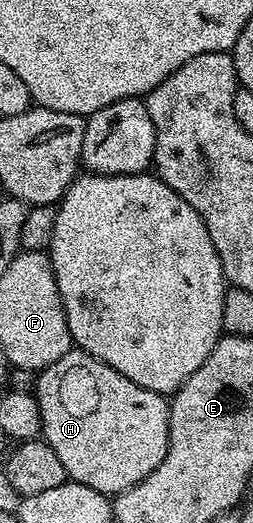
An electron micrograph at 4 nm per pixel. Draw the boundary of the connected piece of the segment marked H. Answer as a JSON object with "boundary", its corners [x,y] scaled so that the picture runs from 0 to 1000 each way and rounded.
{"boundary":[[[281,665],[277,673],[257,675],[221,694],[206,694],[182,706],[162,707],[146,715],[142,757],[158,771],[158,801],[166,803],[162,841],[182,843],[190,855],[206,855],[206,862],[221,862],[237,885],[253,885],[253,901],[273,918],[332,924],[332,931],[364,931],[364,939],[462,946],[538,931],[538,924],[553,924],[585,908],[601,908],[601,901],[617,901],[617,893],[632,893],[632,885],[648,885],[648,870],[664,862],[664,839],[672,837],[668,765],[644,753],[585,748],[569,740],[522,732],[522,725],[490,725],[490,717],[474,717],[474,709],[443,709],[443,702],[427,702],[427,694],[348,679],[328,667]]]}

